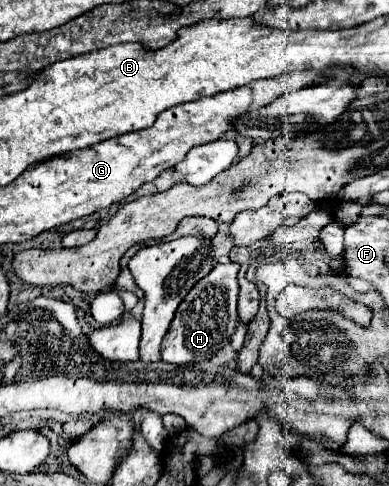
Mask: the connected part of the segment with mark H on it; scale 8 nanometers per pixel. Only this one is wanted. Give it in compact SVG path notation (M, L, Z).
M216 264L212 272L202 280L198 280L194 288L186 294L162 340L164 362L190 364L212 360L230 342L230 336L236 332L238 326L238 312L236 312L238 268L240 268L238 264Z

